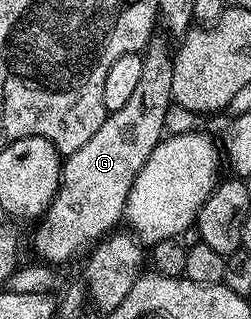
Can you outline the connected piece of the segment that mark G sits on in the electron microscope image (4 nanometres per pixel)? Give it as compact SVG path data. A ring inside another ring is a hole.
M161 37L151 39L146 44L145 52L142 55L142 64L144 69L131 99L120 109L109 112L104 125L100 125L100 129L96 129L96 133L92 133L92 137L88 137L87 143L80 145L80 149L76 149L76 153L65 156L58 191L54 194L54 199L50 202L50 208L46 210L46 214L41 216L40 224L42 223L42 225L36 235L36 247L43 255L39 256L47 264L59 265L58 263L68 262L81 247L88 246L90 242L93 244L115 228L113 226L118 219L120 221L123 218L128 193L132 189L140 169L144 169L148 157L164 138L166 118L174 97L172 93L172 77L174 76L172 47L169 47Z

